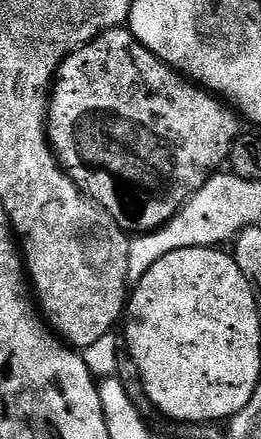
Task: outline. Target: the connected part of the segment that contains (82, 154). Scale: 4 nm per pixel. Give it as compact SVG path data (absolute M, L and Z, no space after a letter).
M128 26L113 27L110 31L103 32L79 50L72 51L57 71L49 97L49 117L47 120L47 140L56 156L62 171L69 176L71 182L85 194L85 198L93 203L98 203L103 210L111 216L127 233L144 233L157 231L167 221L176 217L177 210L184 205L191 196L203 185L212 179L217 167L226 162L229 157L229 146L232 145L239 134L239 119L236 114L216 95L200 88L190 81L180 71L173 70L168 63L151 53L144 45L133 36Z

